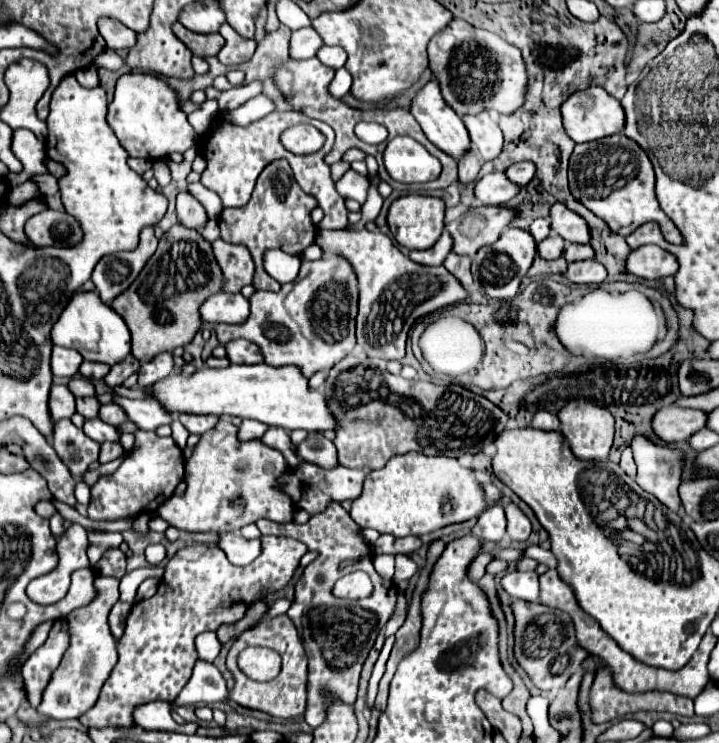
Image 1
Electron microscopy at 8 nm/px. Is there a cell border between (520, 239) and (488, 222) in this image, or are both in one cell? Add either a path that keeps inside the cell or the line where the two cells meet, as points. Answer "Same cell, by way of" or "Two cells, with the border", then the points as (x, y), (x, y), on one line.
Two cells, with the border (473, 256), (481, 248), (490, 246), (493, 242), (499, 240), (501, 234), (504, 234), (504, 231), (511, 226)

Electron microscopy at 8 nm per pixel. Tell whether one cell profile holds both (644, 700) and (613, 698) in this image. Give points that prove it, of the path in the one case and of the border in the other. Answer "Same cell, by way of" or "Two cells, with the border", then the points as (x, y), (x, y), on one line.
Same cell, by way of (628, 697)

